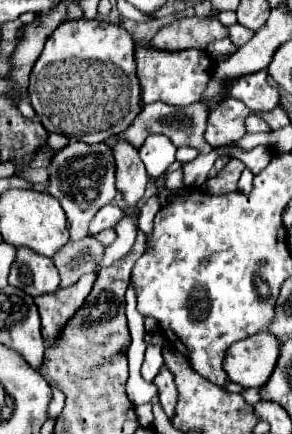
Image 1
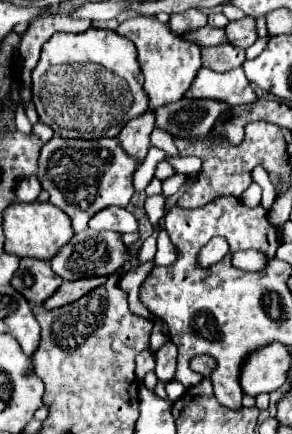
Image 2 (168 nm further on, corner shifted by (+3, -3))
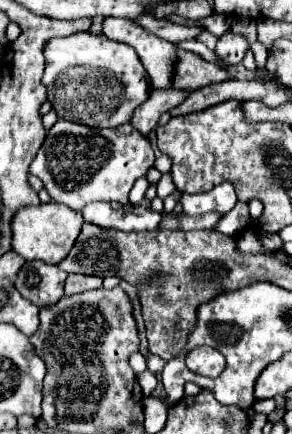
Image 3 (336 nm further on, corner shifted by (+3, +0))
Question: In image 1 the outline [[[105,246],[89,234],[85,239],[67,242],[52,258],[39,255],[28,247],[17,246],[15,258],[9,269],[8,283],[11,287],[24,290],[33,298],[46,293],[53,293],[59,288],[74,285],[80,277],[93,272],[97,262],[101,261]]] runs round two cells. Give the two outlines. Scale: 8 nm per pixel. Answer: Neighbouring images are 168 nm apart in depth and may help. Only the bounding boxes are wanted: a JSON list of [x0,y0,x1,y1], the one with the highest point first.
[[52,234,105,288],[8,246,60,298]]

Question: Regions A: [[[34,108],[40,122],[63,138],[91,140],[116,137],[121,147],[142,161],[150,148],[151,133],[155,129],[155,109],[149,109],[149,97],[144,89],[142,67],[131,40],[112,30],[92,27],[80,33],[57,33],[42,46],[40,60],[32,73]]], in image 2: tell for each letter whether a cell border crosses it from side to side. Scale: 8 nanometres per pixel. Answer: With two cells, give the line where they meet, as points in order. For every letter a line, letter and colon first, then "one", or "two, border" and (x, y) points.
A: two, border (148, 109), (134, 116), (118, 132), (116, 137)

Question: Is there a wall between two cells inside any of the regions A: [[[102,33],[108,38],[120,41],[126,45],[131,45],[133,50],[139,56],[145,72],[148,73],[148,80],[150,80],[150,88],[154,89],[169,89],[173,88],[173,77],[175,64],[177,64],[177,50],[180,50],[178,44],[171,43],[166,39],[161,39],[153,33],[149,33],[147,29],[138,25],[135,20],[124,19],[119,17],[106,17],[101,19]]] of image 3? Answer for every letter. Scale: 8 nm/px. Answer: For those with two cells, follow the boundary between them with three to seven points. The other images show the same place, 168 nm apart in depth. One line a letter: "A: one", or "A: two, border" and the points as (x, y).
A: one

